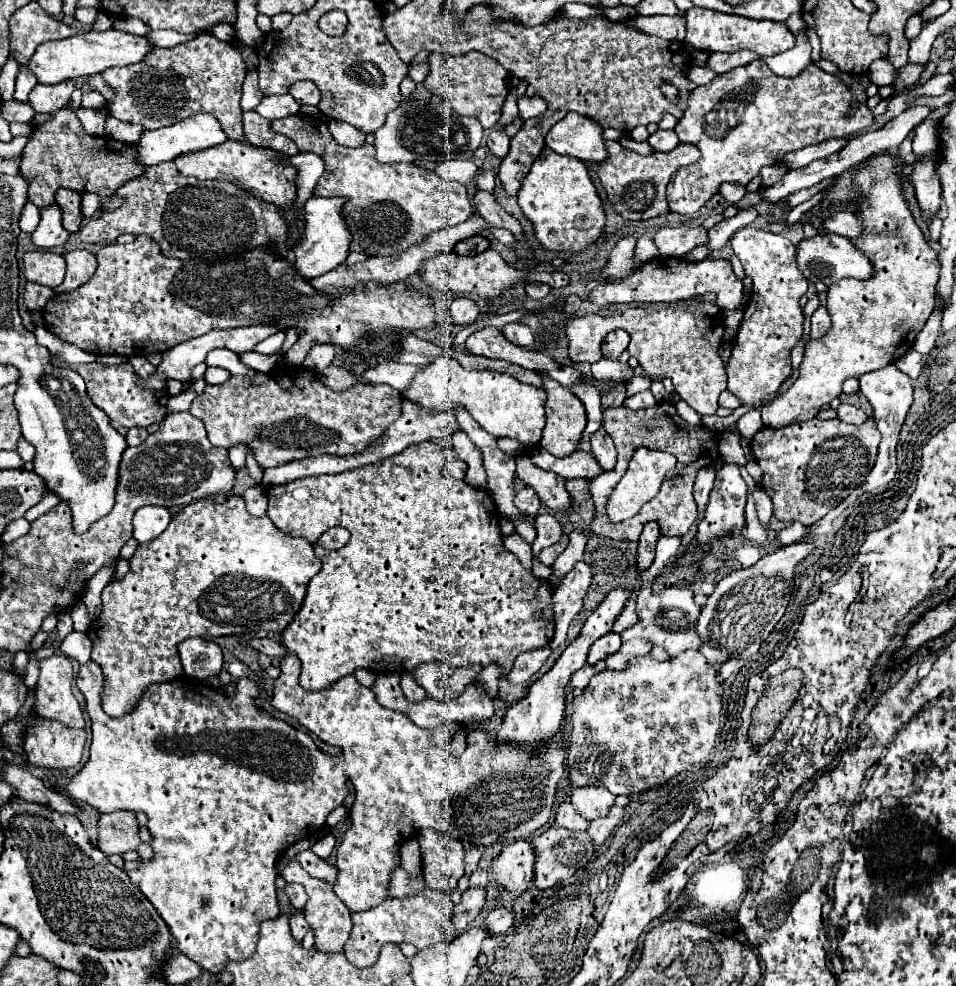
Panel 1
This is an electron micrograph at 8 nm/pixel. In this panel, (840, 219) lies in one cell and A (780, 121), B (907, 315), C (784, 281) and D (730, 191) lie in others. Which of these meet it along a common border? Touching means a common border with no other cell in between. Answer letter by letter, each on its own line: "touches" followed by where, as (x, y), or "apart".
A: apart
B: touches (862, 226)
C: apart
D: apart

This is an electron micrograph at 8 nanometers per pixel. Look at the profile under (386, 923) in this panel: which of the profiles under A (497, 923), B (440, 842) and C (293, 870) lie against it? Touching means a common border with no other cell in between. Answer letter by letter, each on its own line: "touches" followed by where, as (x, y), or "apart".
A: apart
B: touches (437, 890)
C: touches (349, 933)

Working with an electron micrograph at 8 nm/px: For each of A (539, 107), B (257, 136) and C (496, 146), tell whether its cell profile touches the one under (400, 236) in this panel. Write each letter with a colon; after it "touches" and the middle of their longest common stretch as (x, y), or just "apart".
A: apart
B: touches (285, 135)
C: apart

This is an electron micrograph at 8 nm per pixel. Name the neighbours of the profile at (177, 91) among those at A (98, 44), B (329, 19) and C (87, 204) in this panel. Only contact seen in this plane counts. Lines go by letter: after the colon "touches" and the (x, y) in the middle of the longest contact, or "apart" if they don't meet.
A: touches (130, 64)
B: apart
C: apart

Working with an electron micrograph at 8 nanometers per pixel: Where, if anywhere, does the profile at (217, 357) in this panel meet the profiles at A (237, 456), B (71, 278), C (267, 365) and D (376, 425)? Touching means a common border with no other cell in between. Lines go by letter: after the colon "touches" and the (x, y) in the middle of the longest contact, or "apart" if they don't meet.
A: apart
B: apart
C: touches (246, 364)
D: touches (245, 376)

